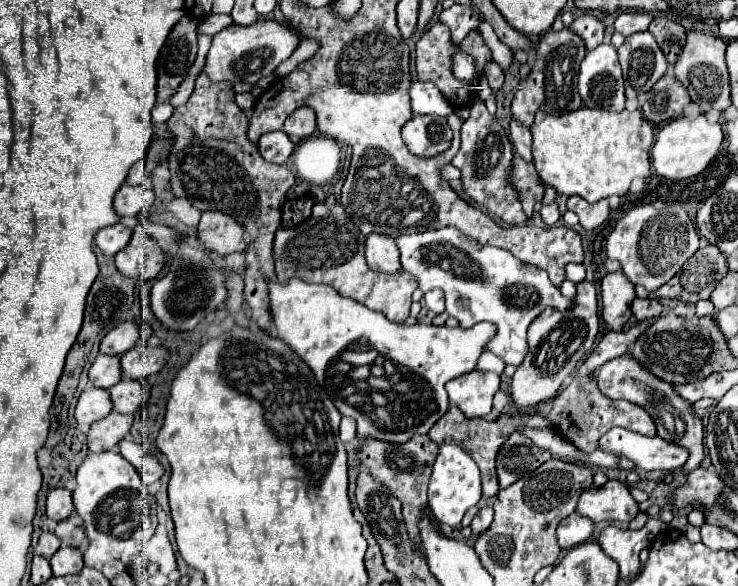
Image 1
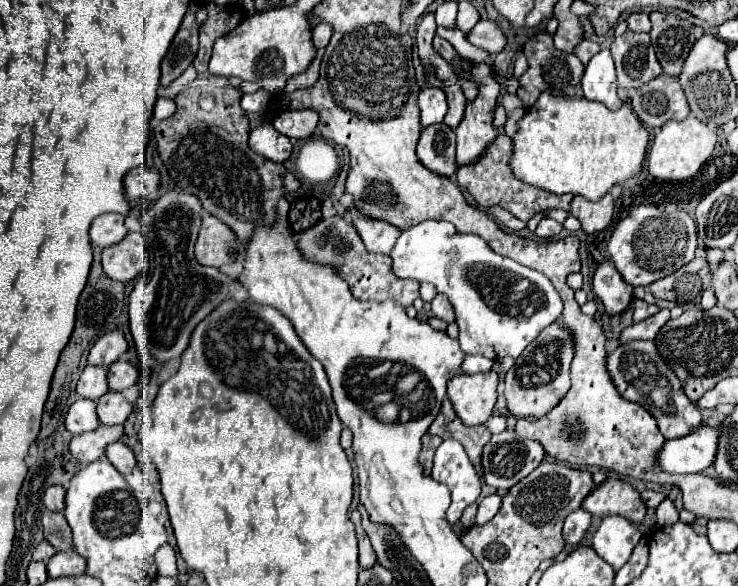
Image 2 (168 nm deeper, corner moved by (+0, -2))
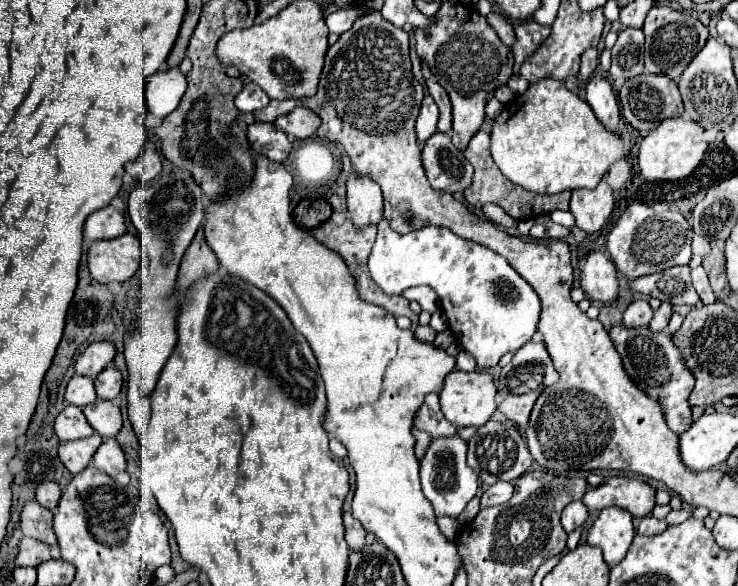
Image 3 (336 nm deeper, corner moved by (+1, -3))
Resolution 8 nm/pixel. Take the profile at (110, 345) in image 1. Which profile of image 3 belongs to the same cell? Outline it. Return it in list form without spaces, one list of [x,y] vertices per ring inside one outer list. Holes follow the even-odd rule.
[[[92,342],[76,360],[74,368],[76,374],[84,374],[90,378],[96,378],[116,356],[116,348],[112,342]]]

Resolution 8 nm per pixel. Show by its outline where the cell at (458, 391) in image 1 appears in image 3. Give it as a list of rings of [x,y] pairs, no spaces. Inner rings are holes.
[[[450,372],[446,376],[444,388],[440,392],[440,406],[448,422],[456,426],[482,426],[490,420],[492,412],[496,410],[496,386],[490,374],[486,372]]]

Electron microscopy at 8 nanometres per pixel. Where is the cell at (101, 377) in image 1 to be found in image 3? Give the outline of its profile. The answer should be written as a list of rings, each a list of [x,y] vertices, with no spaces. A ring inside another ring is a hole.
[[[72,376],[66,388],[66,402],[74,406],[88,406],[96,400],[96,390],[94,390],[94,380],[88,376]]]

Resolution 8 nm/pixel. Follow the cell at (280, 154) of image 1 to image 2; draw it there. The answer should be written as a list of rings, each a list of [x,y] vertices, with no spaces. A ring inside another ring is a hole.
[[[271,123],[259,125],[249,133],[249,147],[275,163],[283,163],[285,159],[289,159],[293,149],[291,139],[281,135],[275,127],[271,127]]]

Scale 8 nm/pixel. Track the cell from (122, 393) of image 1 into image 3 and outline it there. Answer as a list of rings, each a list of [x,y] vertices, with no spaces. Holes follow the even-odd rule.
[[[96,400],[94,404],[84,408],[84,416],[90,426],[104,438],[116,436],[122,428],[122,412],[118,402],[110,400]]]

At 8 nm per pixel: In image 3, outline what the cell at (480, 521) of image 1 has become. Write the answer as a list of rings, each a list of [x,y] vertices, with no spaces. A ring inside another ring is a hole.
[[[500,482],[500,484],[494,484],[490,486],[482,498],[480,498],[480,508],[490,508],[490,506],[498,506],[498,504],[504,504],[510,500],[514,492],[514,486],[510,482]]]

